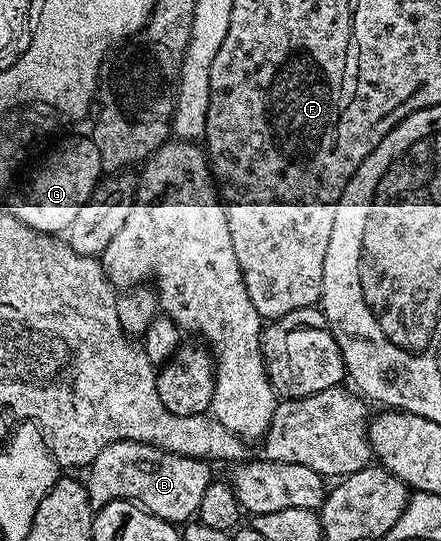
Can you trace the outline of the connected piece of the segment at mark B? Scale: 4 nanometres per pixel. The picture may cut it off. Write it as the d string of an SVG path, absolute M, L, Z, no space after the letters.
M121 440L101 448L86 471L85 485L92 507L113 500L134 500L153 516L172 524L190 523L198 515L199 505L213 481L212 467L202 458L190 458L168 450L158 450L147 442Z

